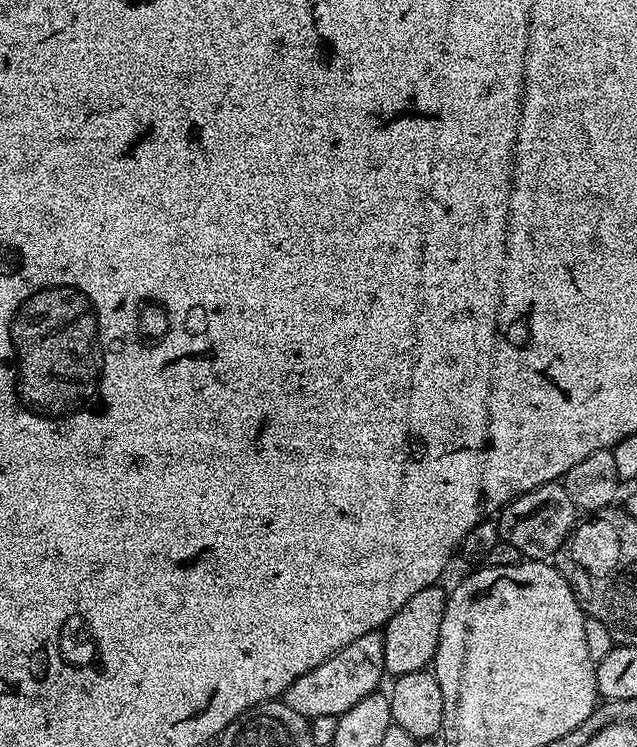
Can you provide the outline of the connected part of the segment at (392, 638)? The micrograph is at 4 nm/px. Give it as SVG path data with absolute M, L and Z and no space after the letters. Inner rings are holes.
M435 583L418 590L418 594L414 594L414 598L410 598L410 602L406 602L406 606L402 606L402 610L398 610L398 614L384 625L384 670L389 677L425 671L435 661L449 598L449 593L440 587Z

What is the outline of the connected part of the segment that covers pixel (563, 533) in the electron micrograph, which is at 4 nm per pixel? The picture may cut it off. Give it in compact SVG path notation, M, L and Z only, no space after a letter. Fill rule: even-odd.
M563 483L543 484L511 500L498 513L500 538L510 542L528 562L544 562L555 557L556 551L571 537L578 523L578 509Z

